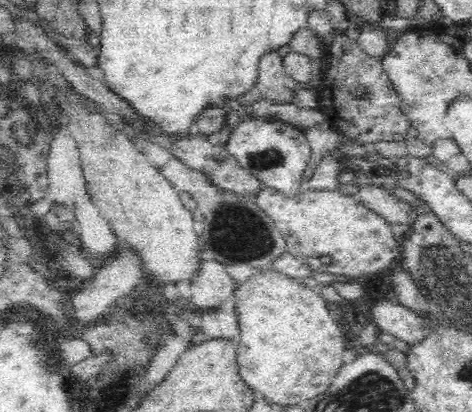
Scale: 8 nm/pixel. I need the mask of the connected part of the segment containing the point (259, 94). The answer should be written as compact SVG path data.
M272 51L260 59L259 67L256 90L250 92L242 104L253 104L256 101L270 101L276 106L293 104L299 84L285 73L283 58Z

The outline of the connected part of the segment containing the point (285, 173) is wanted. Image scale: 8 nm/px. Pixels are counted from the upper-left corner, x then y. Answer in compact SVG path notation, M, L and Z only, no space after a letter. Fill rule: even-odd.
M255 117L237 125L225 149L237 164L256 176L264 188L268 187L288 198L298 198L308 189L304 185L304 171L312 154L304 131L278 118Z

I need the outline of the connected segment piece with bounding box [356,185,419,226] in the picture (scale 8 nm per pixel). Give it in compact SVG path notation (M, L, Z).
M375 185L359 186L357 199L369 210L376 212L390 224L412 224L417 220L418 210L400 201L386 188Z

